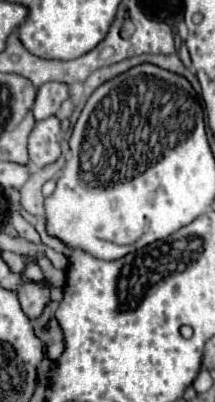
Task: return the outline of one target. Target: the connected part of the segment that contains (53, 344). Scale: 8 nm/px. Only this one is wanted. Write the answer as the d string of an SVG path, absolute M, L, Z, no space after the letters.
M50 320L48 328L42 328L38 330L38 338L48 344L48 356L50 358L58 358L64 350L64 336L62 336L62 330L58 326L56 320Z

